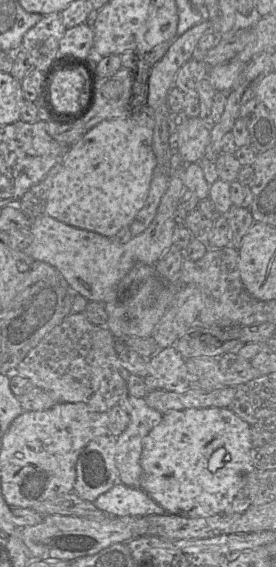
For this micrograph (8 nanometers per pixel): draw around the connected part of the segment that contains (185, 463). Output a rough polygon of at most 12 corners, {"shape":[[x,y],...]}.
{"shape":[[229,408],[167,412],[140,487],[167,514],[223,513],[252,471]]}

